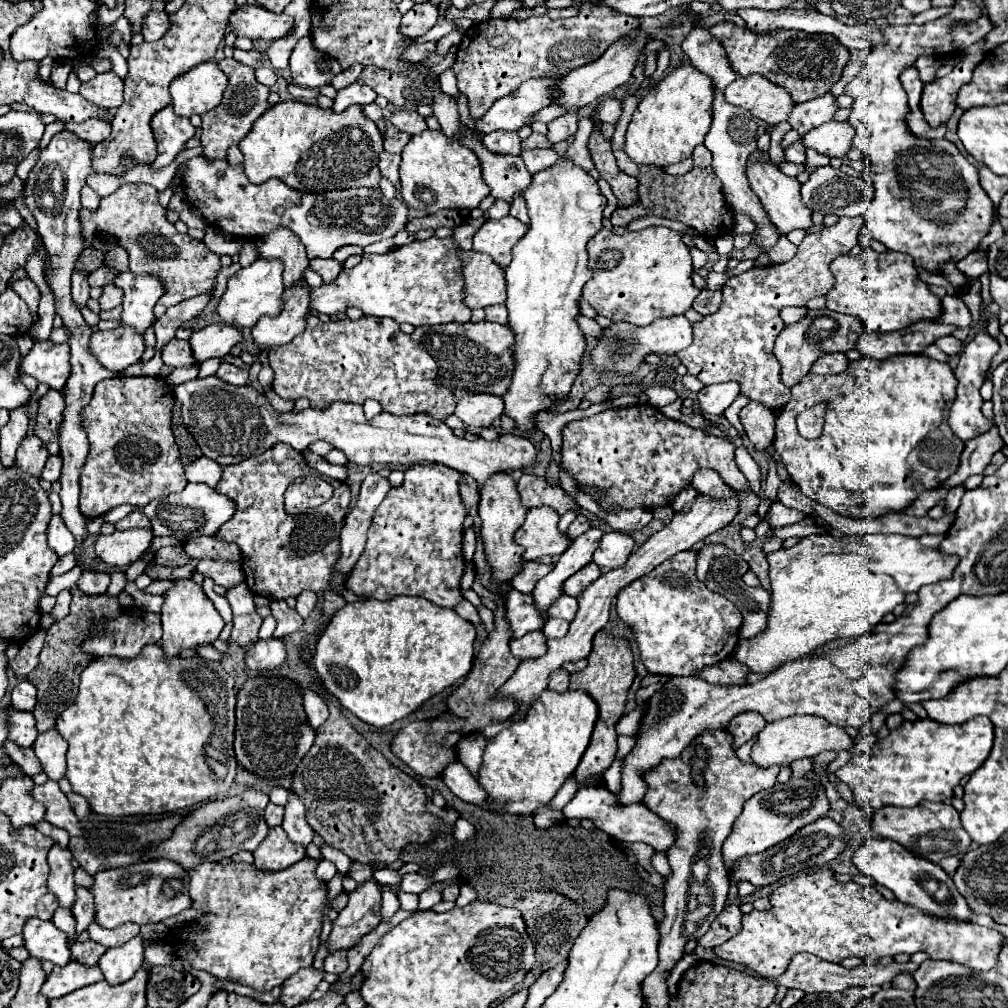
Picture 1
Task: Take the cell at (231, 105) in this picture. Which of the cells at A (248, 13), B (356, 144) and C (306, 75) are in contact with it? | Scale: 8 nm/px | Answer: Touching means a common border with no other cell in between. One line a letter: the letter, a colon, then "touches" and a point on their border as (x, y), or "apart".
A: apart
B: touches (253, 124)
C: apart

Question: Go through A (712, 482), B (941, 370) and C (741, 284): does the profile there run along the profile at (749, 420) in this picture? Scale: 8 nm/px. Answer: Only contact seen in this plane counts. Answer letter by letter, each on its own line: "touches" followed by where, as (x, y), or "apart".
A: apart
B: touches (774, 430)
C: touches (763, 404)

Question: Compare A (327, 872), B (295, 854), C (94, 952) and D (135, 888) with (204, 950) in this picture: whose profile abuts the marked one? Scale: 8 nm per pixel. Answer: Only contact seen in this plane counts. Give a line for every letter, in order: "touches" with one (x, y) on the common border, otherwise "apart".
A: touches (315, 874)
B: touches (277, 871)
C: apart
D: touches (188, 889)

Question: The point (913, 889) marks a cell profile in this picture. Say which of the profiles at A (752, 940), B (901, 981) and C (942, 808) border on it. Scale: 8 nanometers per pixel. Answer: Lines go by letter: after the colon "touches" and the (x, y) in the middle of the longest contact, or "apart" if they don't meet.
A: touches (928, 912)
B: apart
C: touches (908, 849)

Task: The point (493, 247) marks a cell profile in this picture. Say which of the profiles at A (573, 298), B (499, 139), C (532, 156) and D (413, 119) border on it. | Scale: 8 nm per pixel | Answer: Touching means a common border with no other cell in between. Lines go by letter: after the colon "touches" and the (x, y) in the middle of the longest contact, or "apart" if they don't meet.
A: touches (515, 244)
B: apart
C: apart
D: apart

